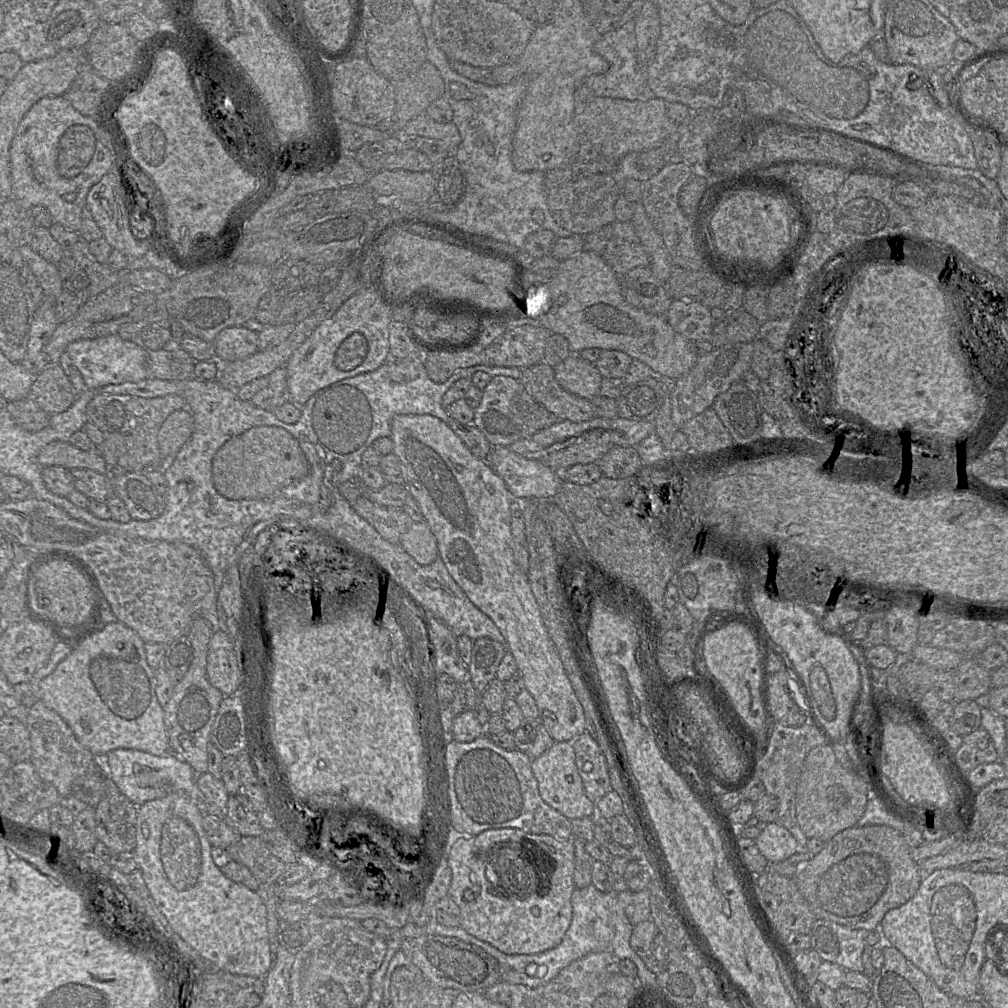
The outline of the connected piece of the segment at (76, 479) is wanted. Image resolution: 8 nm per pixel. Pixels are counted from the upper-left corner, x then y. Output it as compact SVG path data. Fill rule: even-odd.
M86 468L70 469L75 489L88 498L106 502L113 494L113 479L110 474L101 474Z

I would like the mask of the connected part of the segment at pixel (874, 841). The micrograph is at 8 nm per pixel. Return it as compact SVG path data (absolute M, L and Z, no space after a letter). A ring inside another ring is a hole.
M866 825L837 833L793 878L816 918L871 931L889 910L916 894L923 876L909 853L904 833L887 825Z

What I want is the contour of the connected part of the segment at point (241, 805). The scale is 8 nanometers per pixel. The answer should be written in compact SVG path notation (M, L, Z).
M238 793L229 795L224 821L241 836L261 836L264 832L252 804L246 796Z

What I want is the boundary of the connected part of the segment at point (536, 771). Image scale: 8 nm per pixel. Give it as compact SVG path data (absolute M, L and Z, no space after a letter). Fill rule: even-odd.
M554 742L543 754L532 759L531 769L543 801L567 819L574 820L597 815L596 803L587 797L578 773L572 742Z

